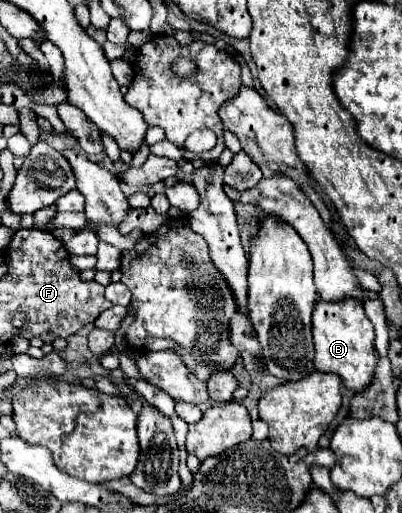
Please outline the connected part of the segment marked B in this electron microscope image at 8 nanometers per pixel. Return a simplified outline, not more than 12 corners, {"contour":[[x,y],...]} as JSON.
{"contour":[[319,299],[317,371],[361,393],[379,353],[361,303]]}

